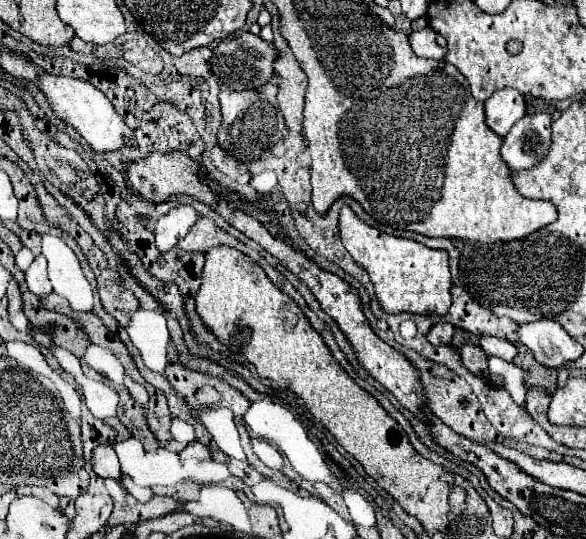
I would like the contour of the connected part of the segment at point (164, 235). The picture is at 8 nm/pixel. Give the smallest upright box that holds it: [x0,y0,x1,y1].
[154,206,198,252]

